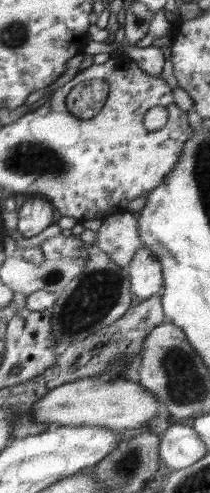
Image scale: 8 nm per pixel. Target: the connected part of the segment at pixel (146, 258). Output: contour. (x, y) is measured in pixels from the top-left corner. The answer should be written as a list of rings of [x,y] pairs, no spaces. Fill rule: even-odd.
[[[141,247],[127,266],[131,276],[132,295],[146,300],[160,291],[164,278],[162,265],[153,250]]]

